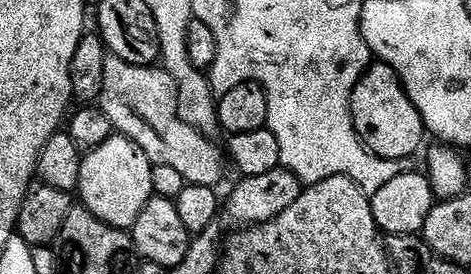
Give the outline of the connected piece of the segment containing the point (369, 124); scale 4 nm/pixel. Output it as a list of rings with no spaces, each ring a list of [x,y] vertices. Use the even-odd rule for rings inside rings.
[[[375,61],[363,74],[352,92],[350,111],[360,140],[376,156],[398,162],[402,158],[415,157],[419,153],[417,150],[423,149],[422,137],[427,137],[428,134],[426,125],[406,95],[398,73],[386,63]]]

